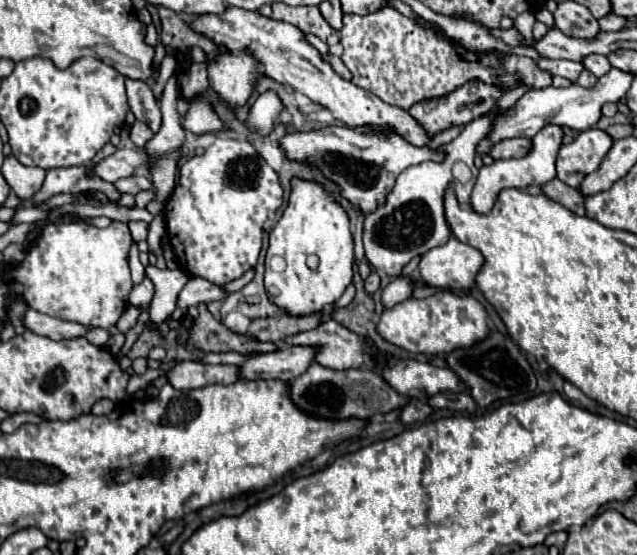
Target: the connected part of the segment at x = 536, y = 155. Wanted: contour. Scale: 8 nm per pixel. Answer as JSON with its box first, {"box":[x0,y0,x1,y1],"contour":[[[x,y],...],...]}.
{"box":[471,125,563,213],"contour":[[[545,125],[533,139],[533,147],[525,157],[515,157],[515,159],[505,159],[505,161],[495,161],[489,167],[481,167],[477,183],[473,187],[471,195],[471,207],[477,213],[487,213],[491,211],[497,193],[505,187],[515,187],[515,189],[525,189],[527,185],[543,185],[555,177],[555,157],[563,141],[563,129],[559,125]]]}

